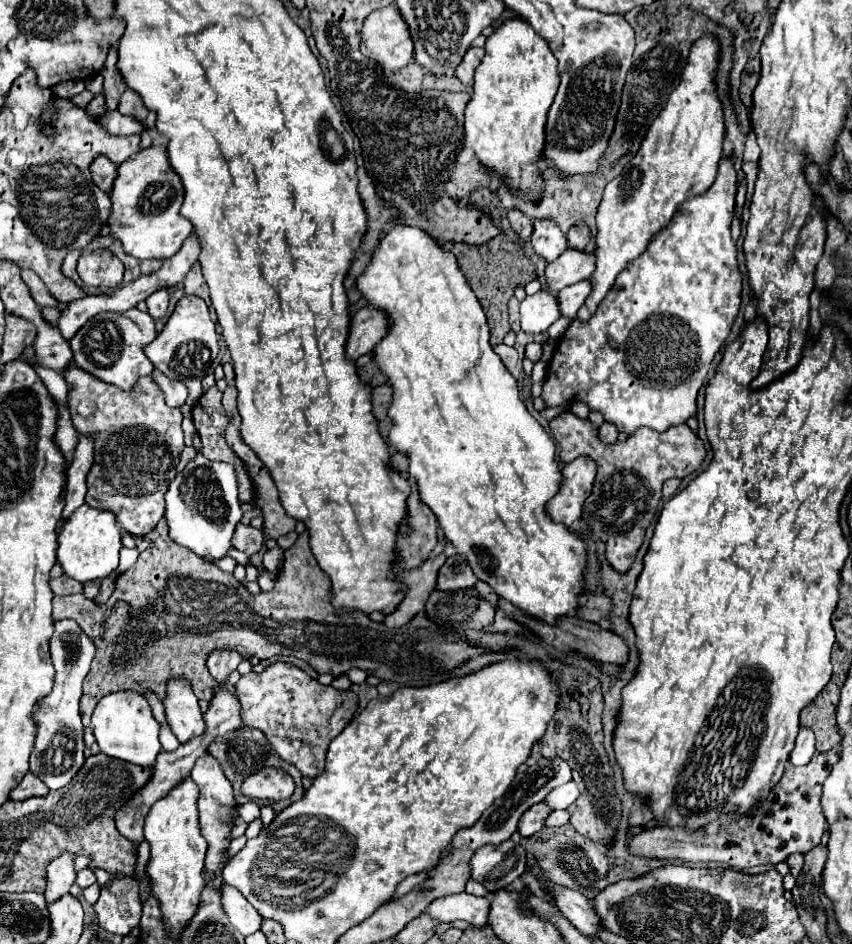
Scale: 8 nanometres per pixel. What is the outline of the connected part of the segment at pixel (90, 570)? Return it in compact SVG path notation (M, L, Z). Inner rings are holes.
M83 504L79 510L71 514L71 520L67 520L67 524L63 524L59 532L57 562L63 566L67 576L79 582L89 582L105 578L117 570L121 546L121 528L117 516L109 510L99 510Z

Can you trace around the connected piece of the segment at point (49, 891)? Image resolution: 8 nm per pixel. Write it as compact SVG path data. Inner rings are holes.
M59 856L57 860L53 860L47 866L47 888L45 888L45 902L51 904L55 900L59 900L61 896L65 896L71 888L71 884L75 882L75 872L73 872L73 858L67 856Z

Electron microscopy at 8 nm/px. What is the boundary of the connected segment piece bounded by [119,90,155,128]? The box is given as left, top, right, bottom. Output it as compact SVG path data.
M125 90L119 102L119 112L123 114L133 114L137 120L143 120L143 124L147 124L147 128L155 128L155 112L145 108L141 96L133 90Z

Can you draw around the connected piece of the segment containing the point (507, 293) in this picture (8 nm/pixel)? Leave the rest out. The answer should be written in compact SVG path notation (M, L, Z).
M505 234L495 236L483 246L469 246L469 244L443 244L445 250L453 252L459 264L459 270L463 272L467 284L475 292L487 320L491 326L491 344L501 344L505 334L511 330L509 316L507 316L507 302L513 296L513 290L517 284L527 284L533 278L537 278L535 264L531 258L525 256L523 248L515 242L511 242Z

